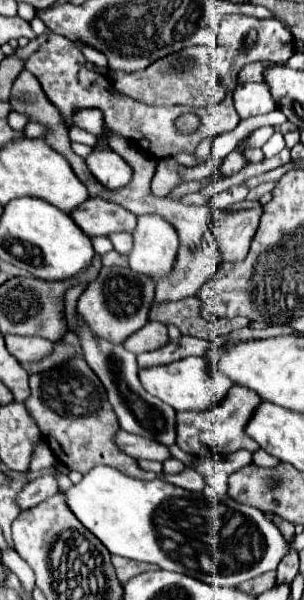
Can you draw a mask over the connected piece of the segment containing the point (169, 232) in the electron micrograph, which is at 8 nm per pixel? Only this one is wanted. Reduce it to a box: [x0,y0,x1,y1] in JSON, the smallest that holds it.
[129,215,179,281]

